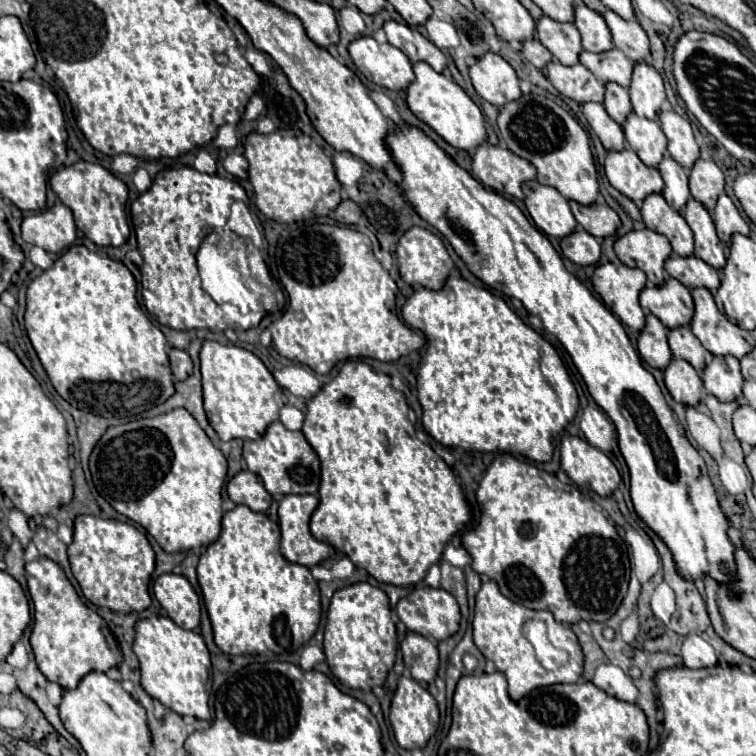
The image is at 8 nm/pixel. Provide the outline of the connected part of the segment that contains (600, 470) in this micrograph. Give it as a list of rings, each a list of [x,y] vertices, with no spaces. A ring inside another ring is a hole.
[[[562,436],[560,464],[576,486],[590,488],[600,496],[610,496],[620,484],[620,472],[610,458],[580,436]]]

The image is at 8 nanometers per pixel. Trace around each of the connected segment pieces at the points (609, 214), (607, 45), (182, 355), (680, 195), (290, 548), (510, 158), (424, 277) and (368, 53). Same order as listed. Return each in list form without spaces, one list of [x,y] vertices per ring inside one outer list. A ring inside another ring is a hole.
[[[570,200],[570,208],[572,208],[576,222],[596,238],[606,238],[614,234],[616,228],[620,226],[618,214],[608,204],[594,202],[590,206],[584,206],[584,204]]]
[[[582,2],[576,6],[574,24],[582,36],[584,50],[604,52],[604,50],[612,48],[612,36],[610,36],[610,30],[608,30],[604,18],[598,12],[594,12],[592,8],[584,6]]]
[[[170,348],[168,356],[170,356],[170,366],[172,366],[174,378],[176,380],[186,380],[194,370],[190,354],[186,350],[180,350],[180,348]]]
[[[664,154],[660,166],[658,166],[662,180],[664,180],[664,190],[662,196],[666,198],[666,202],[676,208],[682,210],[684,204],[690,198],[690,190],[688,190],[688,172],[684,170],[684,166],[680,166],[670,154]]]
[[[288,494],[282,498],[278,506],[282,530],[280,552],[288,562],[312,568],[334,554],[334,548],[330,544],[318,542],[310,534],[308,522],[316,506],[318,498],[308,494]]]
[[[480,144],[472,158],[472,174],[502,196],[524,198],[522,182],[536,178],[536,168],[526,158],[512,154],[504,146]]]
[[[418,226],[398,240],[396,258],[404,282],[420,284],[430,290],[440,290],[454,268],[444,242],[430,230]]]
[[[360,36],[350,42],[348,52],[356,68],[378,86],[402,90],[414,80],[412,62],[388,42],[380,44],[372,36]]]

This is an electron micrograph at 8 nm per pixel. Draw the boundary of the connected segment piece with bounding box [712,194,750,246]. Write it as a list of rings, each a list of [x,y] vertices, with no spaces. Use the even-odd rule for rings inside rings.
[[[720,194],[714,210],[712,210],[712,218],[714,218],[714,224],[716,224],[716,232],[718,232],[718,238],[722,240],[722,244],[730,246],[730,236],[734,232],[740,232],[740,234],[750,234],[750,228],[746,224],[746,220],[740,216],[736,204],[732,202],[732,198],[728,194]]]

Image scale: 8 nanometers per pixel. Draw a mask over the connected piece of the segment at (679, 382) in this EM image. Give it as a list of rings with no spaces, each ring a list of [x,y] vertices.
[[[672,358],[664,370],[664,384],[676,402],[694,406],[702,400],[702,380],[696,370],[682,358]]]

